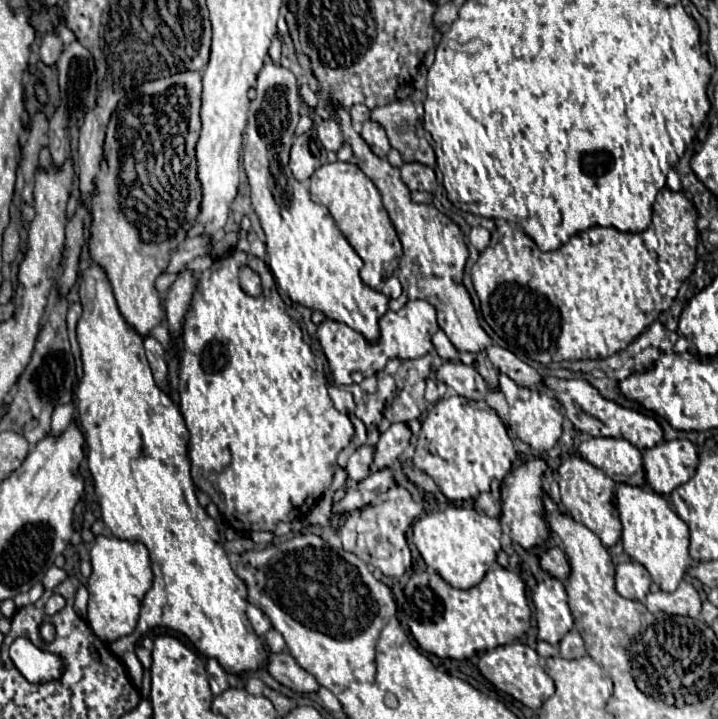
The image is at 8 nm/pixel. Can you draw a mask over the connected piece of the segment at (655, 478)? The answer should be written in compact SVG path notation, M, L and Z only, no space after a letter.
M673 439L643 451L645 485L659 495L669 495L675 487L693 477L697 449L687 439Z

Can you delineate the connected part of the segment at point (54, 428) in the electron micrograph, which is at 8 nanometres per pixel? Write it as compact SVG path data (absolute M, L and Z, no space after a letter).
M65 403L65 405L57 405L55 413L53 413L53 421L51 421L51 433L61 433L61 429L65 429L65 425L69 425L71 417L75 413L75 403Z

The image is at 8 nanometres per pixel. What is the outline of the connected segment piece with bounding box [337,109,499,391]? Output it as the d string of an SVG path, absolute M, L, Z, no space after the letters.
M337 109L339 123L343 129L345 141L353 147L353 153L361 159L363 163L363 173L375 183L383 197L383 205L395 225L395 231L401 239L403 245L403 257L397 267L397 277L403 285L403 291L407 293L409 299L425 299L437 309L437 321L439 327L445 331L453 347L461 353L473 353L475 355L475 369L477 373L485 379L487 387L491 391L499 391L499 381L497 381L497 369L487 357L487 349L493 345L491 337L483 331L477 311L473 307L473 301L463 285L463 269L469 257L465 239L461 229L441 211L435 209L435 205L417 205L409 197L407 185L401 181L399 169L389 165L387 159L379 159L377 155L371 153L371 149L365 145L359 133L353 131L351 127L351 117L345 109Z

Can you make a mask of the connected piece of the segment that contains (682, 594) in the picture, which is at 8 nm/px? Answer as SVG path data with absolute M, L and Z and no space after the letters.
M681 581L681 585L673 593L663 593L663 591L649 593L645 607L651 613L663 611L667 615L683 615L695 619L701 613L701 599L699 593L687 581Z

